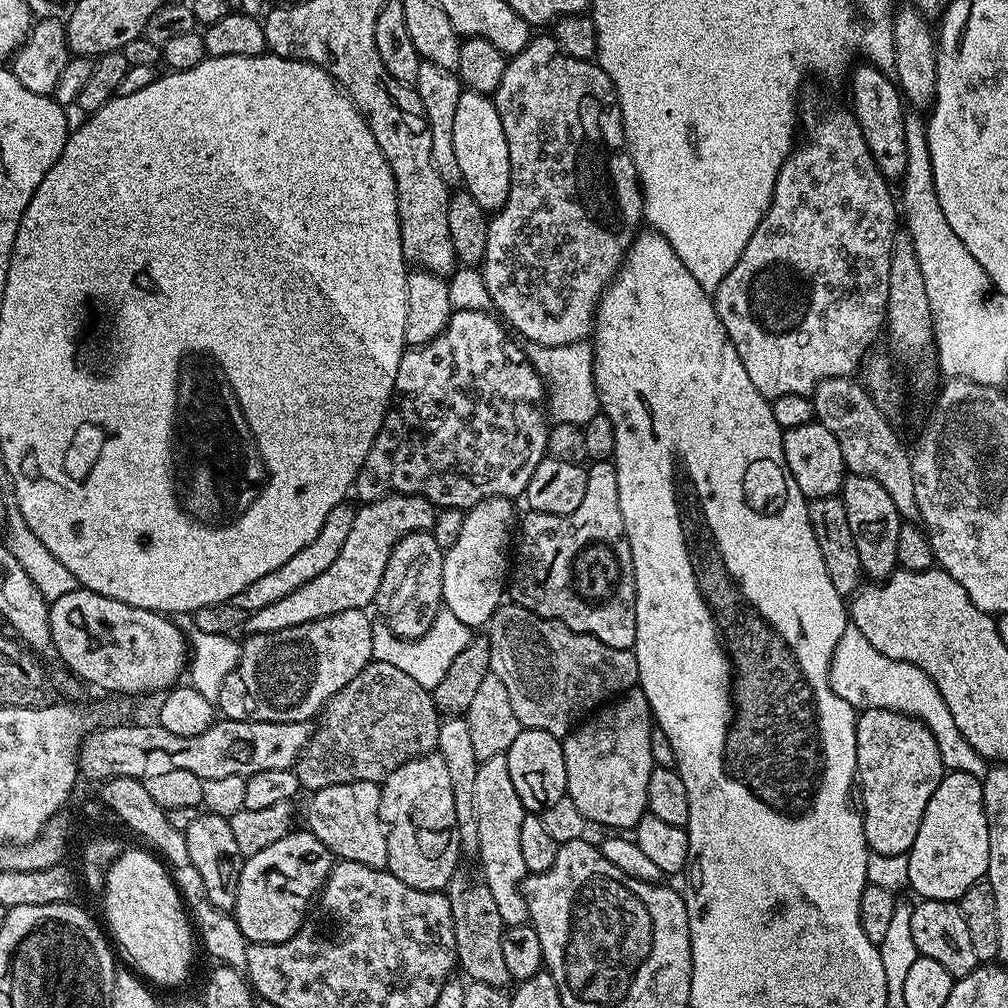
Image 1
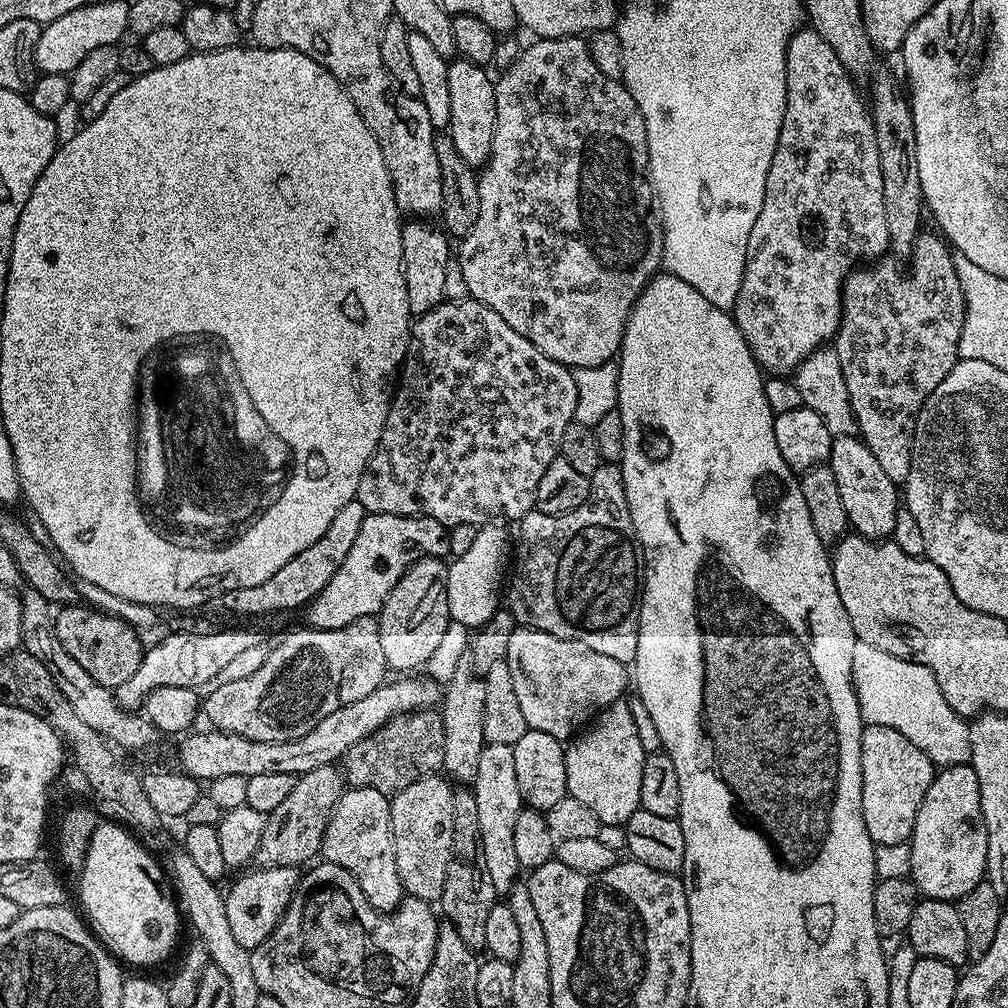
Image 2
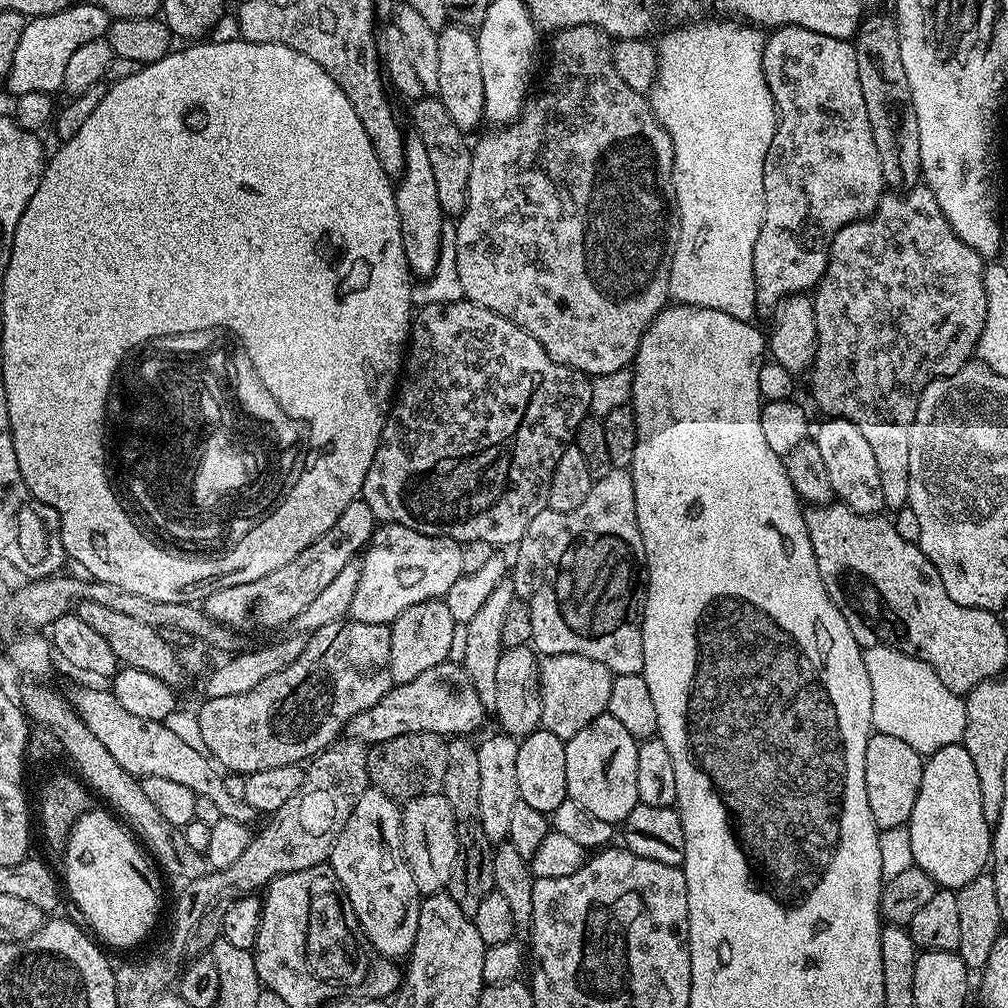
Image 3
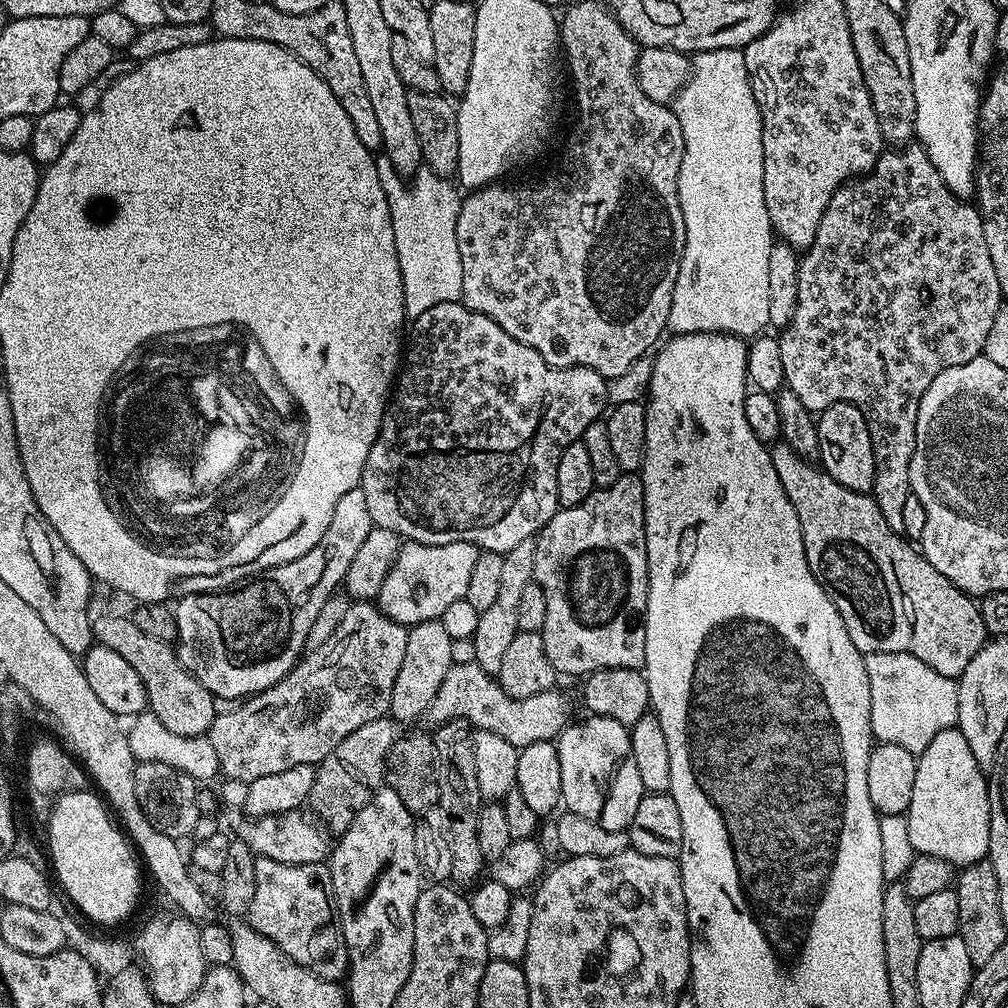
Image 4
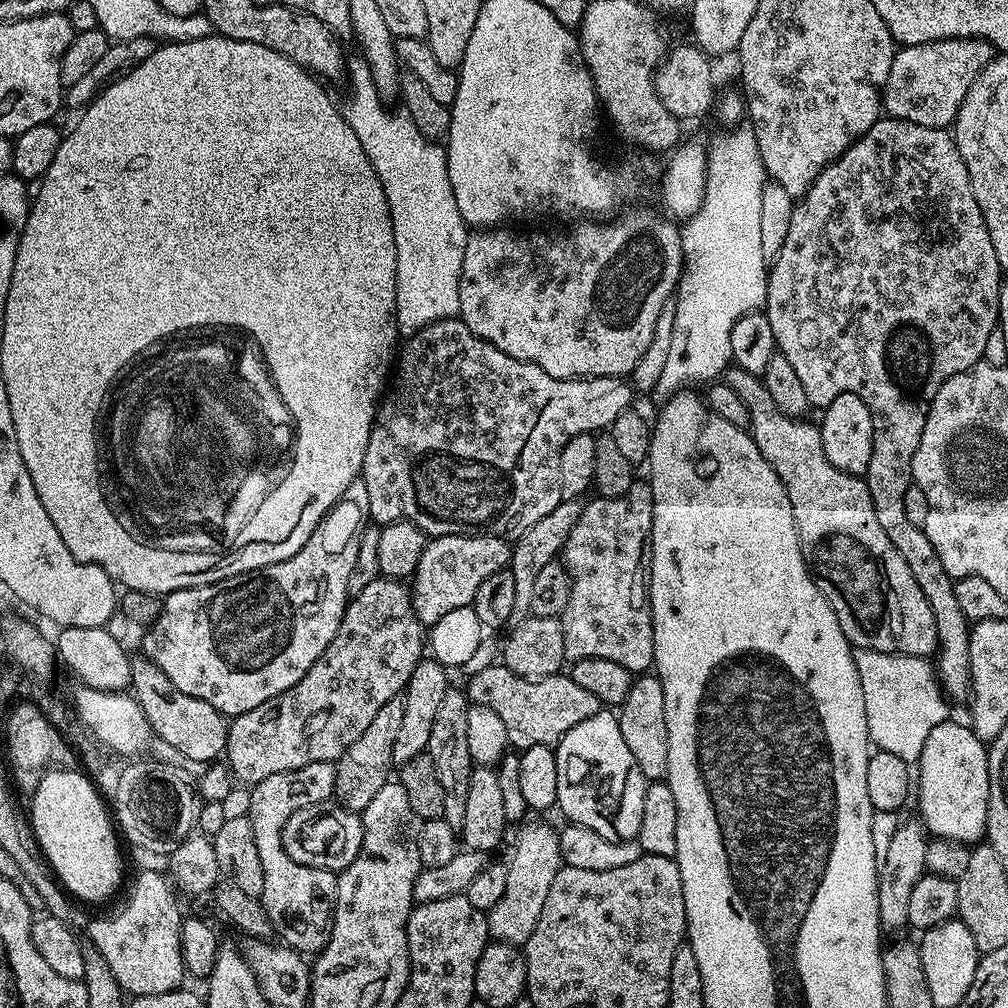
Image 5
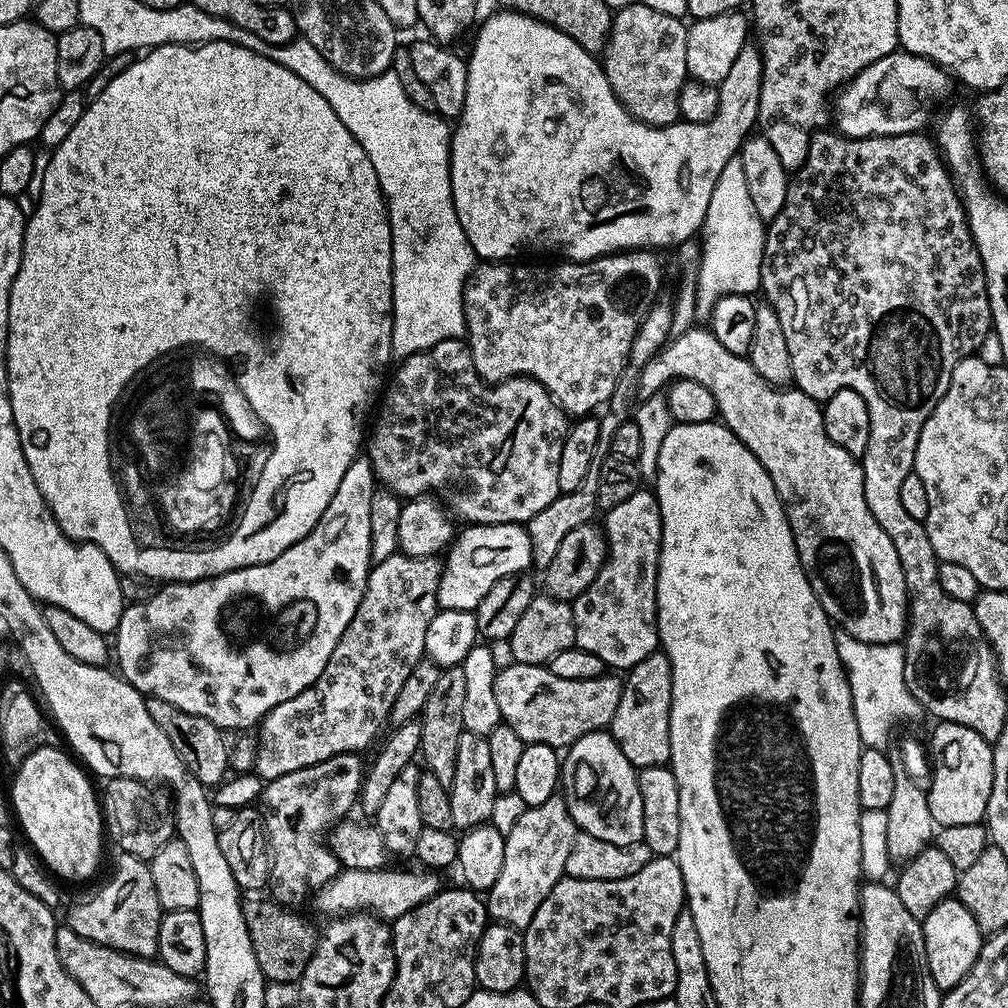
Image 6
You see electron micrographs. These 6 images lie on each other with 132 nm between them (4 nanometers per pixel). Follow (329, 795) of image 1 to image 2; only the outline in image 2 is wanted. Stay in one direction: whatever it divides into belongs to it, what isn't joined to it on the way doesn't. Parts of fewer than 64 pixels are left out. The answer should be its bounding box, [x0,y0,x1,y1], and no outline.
[320,787,406,912]

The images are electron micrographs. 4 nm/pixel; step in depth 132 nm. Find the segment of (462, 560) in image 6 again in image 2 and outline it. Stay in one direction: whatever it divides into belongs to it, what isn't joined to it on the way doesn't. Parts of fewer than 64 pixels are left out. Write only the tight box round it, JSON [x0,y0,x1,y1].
[307,514,449,630]

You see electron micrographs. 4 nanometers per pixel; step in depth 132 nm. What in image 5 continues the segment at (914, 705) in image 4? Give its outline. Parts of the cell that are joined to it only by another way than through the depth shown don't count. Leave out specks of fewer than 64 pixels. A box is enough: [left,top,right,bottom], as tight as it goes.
[856,648,950,765]

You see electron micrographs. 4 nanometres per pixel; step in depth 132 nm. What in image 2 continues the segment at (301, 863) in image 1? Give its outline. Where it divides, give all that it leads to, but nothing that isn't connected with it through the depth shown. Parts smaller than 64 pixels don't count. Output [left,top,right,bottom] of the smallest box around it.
[224,866,298,950]

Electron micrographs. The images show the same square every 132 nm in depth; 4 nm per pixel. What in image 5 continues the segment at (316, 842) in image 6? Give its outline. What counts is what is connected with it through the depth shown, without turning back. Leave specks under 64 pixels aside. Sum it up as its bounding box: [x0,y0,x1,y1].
[247,760,337,954]

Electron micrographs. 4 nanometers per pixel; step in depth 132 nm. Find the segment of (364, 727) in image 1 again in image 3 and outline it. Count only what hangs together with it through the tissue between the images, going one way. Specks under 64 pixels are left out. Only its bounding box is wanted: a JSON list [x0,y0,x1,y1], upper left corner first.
[368,732,448,802]

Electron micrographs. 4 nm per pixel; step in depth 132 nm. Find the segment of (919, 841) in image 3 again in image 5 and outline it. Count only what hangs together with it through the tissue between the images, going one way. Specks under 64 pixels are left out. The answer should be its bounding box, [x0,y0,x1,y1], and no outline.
[918,718,988,845]

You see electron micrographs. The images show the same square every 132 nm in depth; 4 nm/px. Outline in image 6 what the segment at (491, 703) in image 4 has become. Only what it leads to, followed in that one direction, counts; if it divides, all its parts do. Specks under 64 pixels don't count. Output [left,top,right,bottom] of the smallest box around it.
[494,663,623,750]

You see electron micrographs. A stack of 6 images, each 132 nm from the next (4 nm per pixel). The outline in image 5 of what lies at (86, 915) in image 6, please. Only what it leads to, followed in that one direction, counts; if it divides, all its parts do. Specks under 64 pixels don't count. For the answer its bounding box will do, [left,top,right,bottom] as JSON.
[88,872,186,997]

